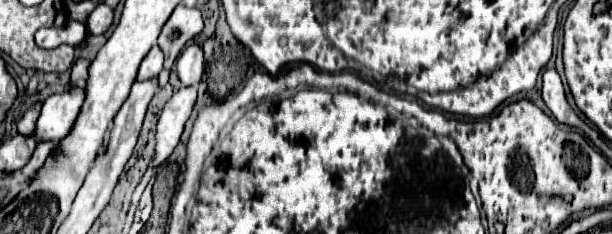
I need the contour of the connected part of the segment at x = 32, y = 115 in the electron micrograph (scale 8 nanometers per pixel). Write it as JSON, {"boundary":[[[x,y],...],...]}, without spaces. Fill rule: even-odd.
{"boundary":[[[35,103],[35,105],[29,107],[29,109],[23,113],[23,117],[19,119],[19,123],[17,123],[17,131],[19,131],[23,137],[31,137],[31,135],[35,135],[35,123],[37,123],[41,105],[43,105],[43,103]]]}

